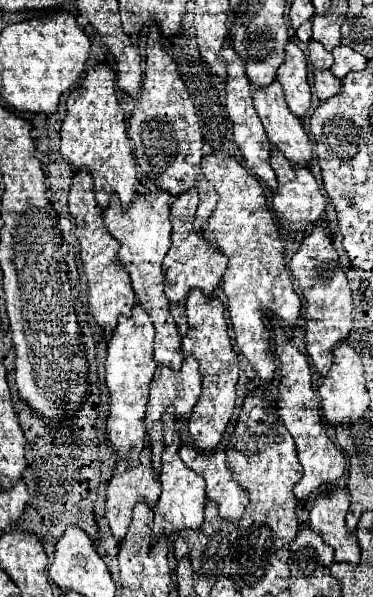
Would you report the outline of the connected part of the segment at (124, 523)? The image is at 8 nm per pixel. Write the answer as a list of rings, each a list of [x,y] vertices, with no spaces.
[[[145,448],[145,450],[141,452],[141,456],[139,456],[139,464],[137,464],[135,468],[131,468],[131,470],[127,468],[127,462],[125,462],[125,460],[119,460],[119,462],[117,462],[117,472],[115,472],[115,476],[113,476],[111,482],[109,482],[107,502],[105,502],[105,508],[107,508],[105,518],[107,518],[107,522],[109,522],[109,528],[111,528],[113,538],[115,538],[117,542],[121,542],[121,540],[125,538],[125,534],[127,534],[127,528],[129,528],[129,524],[131,524],[131,514],[133,514],[135,504],[147,502],[147,506],[153,508],[155,502],[157,502],[157,498],[159,498],[161,484],[159,484],[155,472],[153,472],[153,468],[151,468],[151,460],[149,460],[149,458],[151,458],[151,452],[149,452],[149,448]]]

